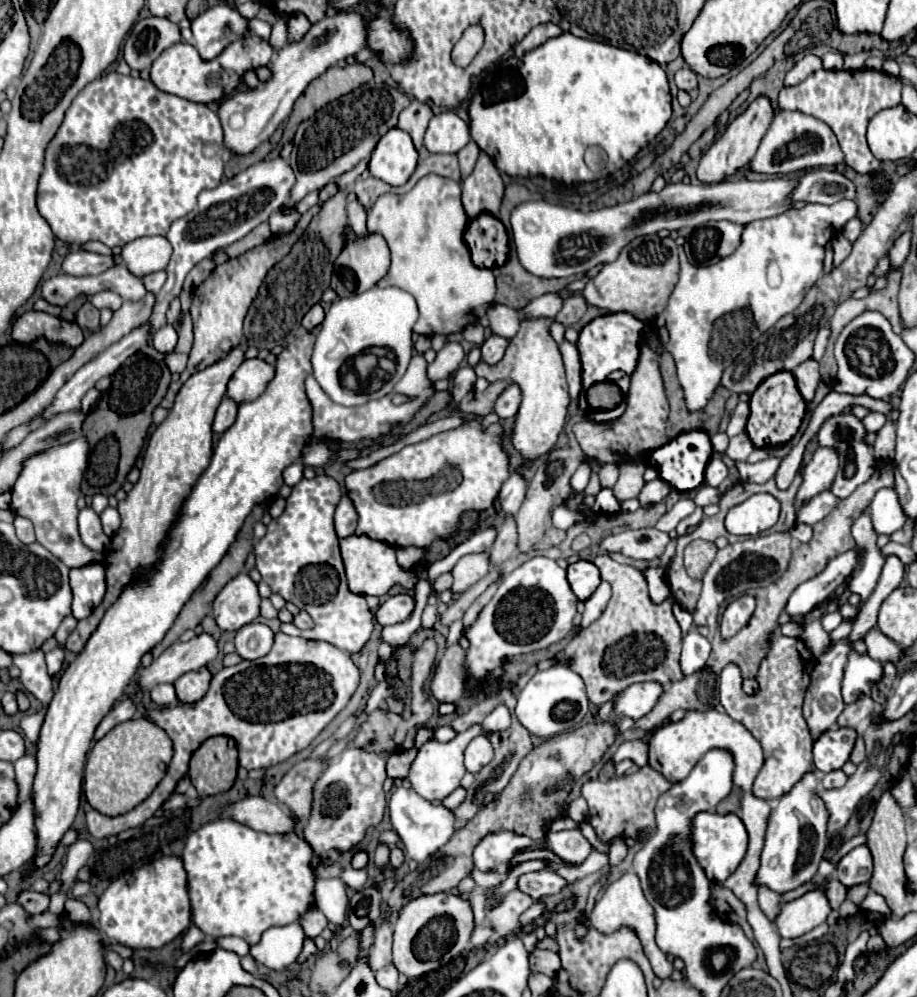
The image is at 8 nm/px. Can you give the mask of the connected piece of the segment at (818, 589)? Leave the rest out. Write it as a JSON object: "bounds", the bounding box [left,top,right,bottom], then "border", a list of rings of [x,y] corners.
{"bounds":[787,549,859,617],"border":[[[855,549],[845,551],[829,561],[829,565],[813,579],[801,583],[789,597],[787,613],[791,617],[807,615],[817,603],[825,601],[847,577],[853,575],[855,567],[859,563],[859,555]]]}

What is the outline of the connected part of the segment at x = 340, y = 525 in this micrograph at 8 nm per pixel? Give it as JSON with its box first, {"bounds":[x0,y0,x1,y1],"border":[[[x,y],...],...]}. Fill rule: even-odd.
{"bounds":[335,493,357,539],"border":[[[343,493],[341,501],[337,505],[337,511],[335,511],[335,531],[337,531],[337,537],[343,539],[343,537],[353,535],[355,527],[357,527],[357,511],[355,511],[351,499],[347,497],[347,493]]]}

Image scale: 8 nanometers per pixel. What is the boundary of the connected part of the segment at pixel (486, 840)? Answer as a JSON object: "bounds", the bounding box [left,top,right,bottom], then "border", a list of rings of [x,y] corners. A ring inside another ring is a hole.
{"bounds":[475,831,547,873],"border":[[[497,831],[491,835],[485,835],[479,845],[477,845],[477,861],[475,867],[483,873],[491,873],[495,869],[499,869],[501,865],[509,865],[511,859],[517,853],[523,851],[547,851],[547,839],[531,839],[527,835],[519,835],[515,831]]]}

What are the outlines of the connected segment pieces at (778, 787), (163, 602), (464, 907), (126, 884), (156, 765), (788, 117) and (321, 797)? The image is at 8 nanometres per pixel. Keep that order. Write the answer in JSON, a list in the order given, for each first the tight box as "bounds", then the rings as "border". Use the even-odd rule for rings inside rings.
[{"bounds":[719,637,815,799],"border":[[[779,637],[775,651],[771,651],[761,667],[759,667],[759,691],[755,695],[747,695],[741,687],[743,677],[741,671],[735,663],[729,663],[725,669],[729,671],[729,685],[727,679],[719,683],[719,697],[721,705],[725,711],[739,723],[743,723],[753,737],[761,743],[763,753],[765,753],[765,763],[755,779],[753,793],[763,799],[779,799],[783,793],[787,793],[801,777],[803,773],[813,769],[813,757],[811,757],[811,747],[813,739],[809,735],[807,723],[801,713],[803,705],[803,687],[799,689],[781,689],[779,685],[779,665],[807,665],[813,663],[815,657],[807,651],[805,643],[797,637]],[[735,689],[735,691],[731,691]],[[747,695],[747,699],[745,699]]]},{"bounds":[33,331,313,867],"border":[[[313,331],[289,343],[277,355],[275,377],[267,389],[255,401],[239,405],[235,423],[221,435],[209,467],[185,499],[161,561],[153,567],[147,581],[135,581],[123,589],[121,597],[107,609],[97,631],[89,637],[85,649],[61,675],[37,743],[33,803],[39,853],[33,859],[33,867],[43,867],[51,859],[77,815],[85,755],[99,721],[131,683],[141,657],[163,639],[181,607],[223,559],[249,511],[279,493],[283,469],[295,463],[303,447],[311,443],[313,409],[303,381],[311,373],[313,343]]]},{"bounds":[393,893,473,979],"border":[[[451,893],[423,895],[401,909],[393,923],[393,929],[393,965],[399,973],[417,979],[453,961],[465,951],[473,933],[473,911],[467,901]]]},{"bounds":[65,855,191,949],"border":[[[169,855],[155,859],[153,863],[143,865],[111,881],[111,885],[105,889],[105,893],[99,899],[99,911],[101,911],[101,919],[93,923],[89,909],[81,901],[73,897],[65,901],[65,913],[69,921],[95,925],[109,939],[125,943],[131,949],[151,949],[151,947],[159,949],[171,943],[177,935],[185,931],[185,927],[191,925],[187,871],[183,867],[181,857]]]},{"bounds":[85,717,173,817],"border":[[[145,717],[129,719],[99,739],[87,755],[85,795],[93,809],[107,817],[123,815],[147,799],[163,779],[173,755],[169,735]]]},{"bounds":[749,111,843,175],"border":[[[779,111],[765,133],[755,157],[749,167],[755,173],[777,175],[777,173],[805,173],[817,167],[831,167],[843,161],[843,151],[833,135],[833,131],[819,119],[811,115],[803,115],[799,111]]]},{"bounds":[305,747,385,855],"border":[[[349,747],[329,763],[329,767],[315,783],[313,811],[309,823],[305,825],[305,841],[317,855],[333,855],[359,845],[365,837],[365,829],[375,827],[383,819],[385,779],[385,761],[363,749]]]}]

